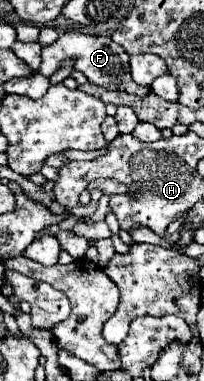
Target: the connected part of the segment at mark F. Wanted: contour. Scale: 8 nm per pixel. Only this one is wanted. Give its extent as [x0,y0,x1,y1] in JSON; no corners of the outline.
[40,32,148,96]

